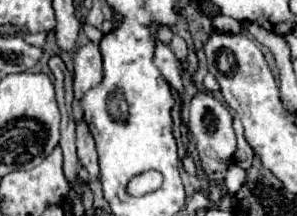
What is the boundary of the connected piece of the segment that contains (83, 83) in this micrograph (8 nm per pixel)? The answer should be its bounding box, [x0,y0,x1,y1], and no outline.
[72,43,102,123]

